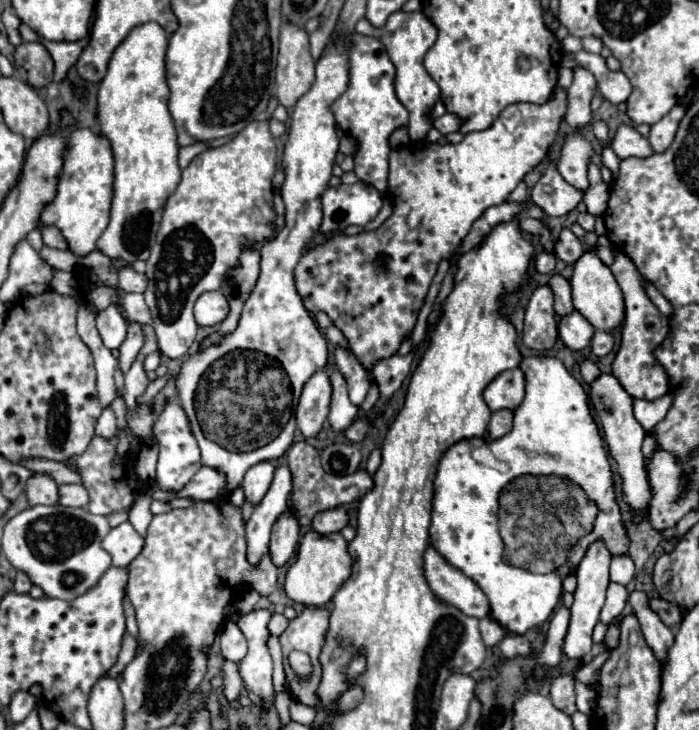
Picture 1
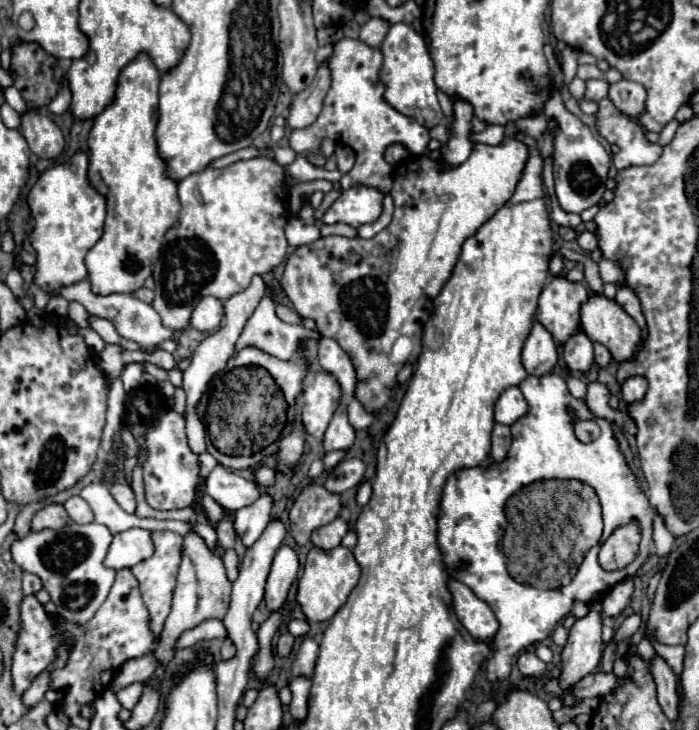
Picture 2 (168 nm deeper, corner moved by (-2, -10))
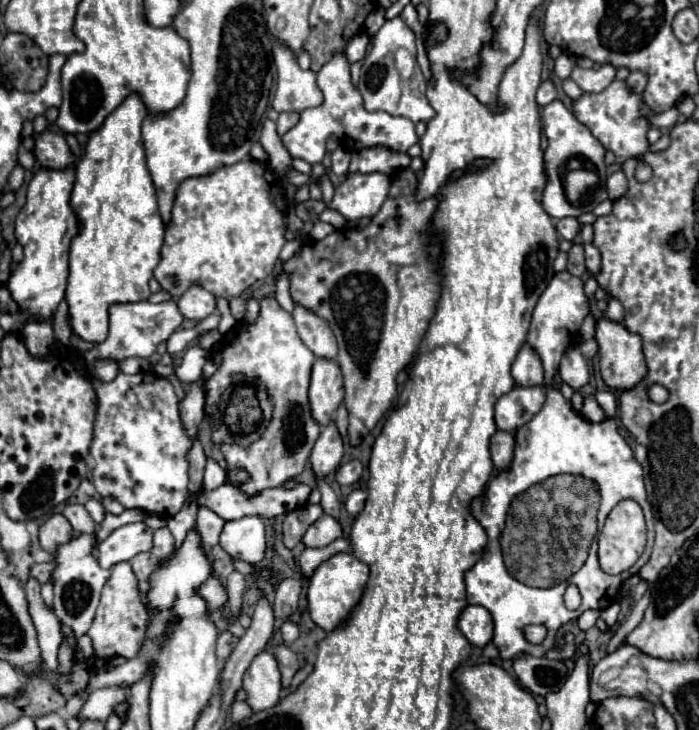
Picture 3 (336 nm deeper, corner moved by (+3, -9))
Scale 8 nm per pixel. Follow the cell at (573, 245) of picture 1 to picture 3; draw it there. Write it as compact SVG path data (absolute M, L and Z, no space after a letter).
M561 218L555 228L557 228L557 232L559 232L565 240L573 240L575 234L579 232L581 224L577 222L577 218Z

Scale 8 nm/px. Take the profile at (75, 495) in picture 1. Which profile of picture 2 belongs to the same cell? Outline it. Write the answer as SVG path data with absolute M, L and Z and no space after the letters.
M78 495L72 497L72 499L68 499L64 503L64 509L68 511L70 519L76 521L76 523L90 523L94 519L94 515L90 511L90 505L82 497L78 497Z

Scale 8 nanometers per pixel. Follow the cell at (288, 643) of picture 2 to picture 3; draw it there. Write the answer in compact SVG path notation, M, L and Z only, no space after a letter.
M285 644L273 648L273 654L275 654L277 662L279 662L281 684L283 684L283 688L289 688L289 686L291 686L291 680L293 680L293 676L295 676L295 672L301 668L301 666L299 666L299 660L297 660L297 656L289 650L289 646L285 646Z

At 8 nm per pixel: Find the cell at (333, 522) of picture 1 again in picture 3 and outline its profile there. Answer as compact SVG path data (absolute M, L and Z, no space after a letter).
M325 514L309 526L309 530L303 536L303 544L307 548L323 548L323 546L331 544L337 538L341 538L341 526L335 518Z

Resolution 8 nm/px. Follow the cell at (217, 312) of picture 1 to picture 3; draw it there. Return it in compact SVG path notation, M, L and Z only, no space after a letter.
M189 286L189 290L185 290L185 294L177 300L177 306L185 318L197 320L197 322L217 310L215 296L201 286Z

